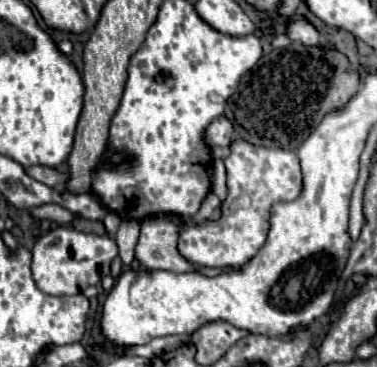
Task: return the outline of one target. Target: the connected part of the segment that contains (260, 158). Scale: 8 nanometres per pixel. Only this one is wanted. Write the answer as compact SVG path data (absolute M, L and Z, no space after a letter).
M233 140L231 156L225 160L229 196L221 204L221 218L187 226L179 236L179 252L199 266L243 266L267 242L271 208L279 202L291 202L303 192L303 172L299 158L291 150L273 150Z

